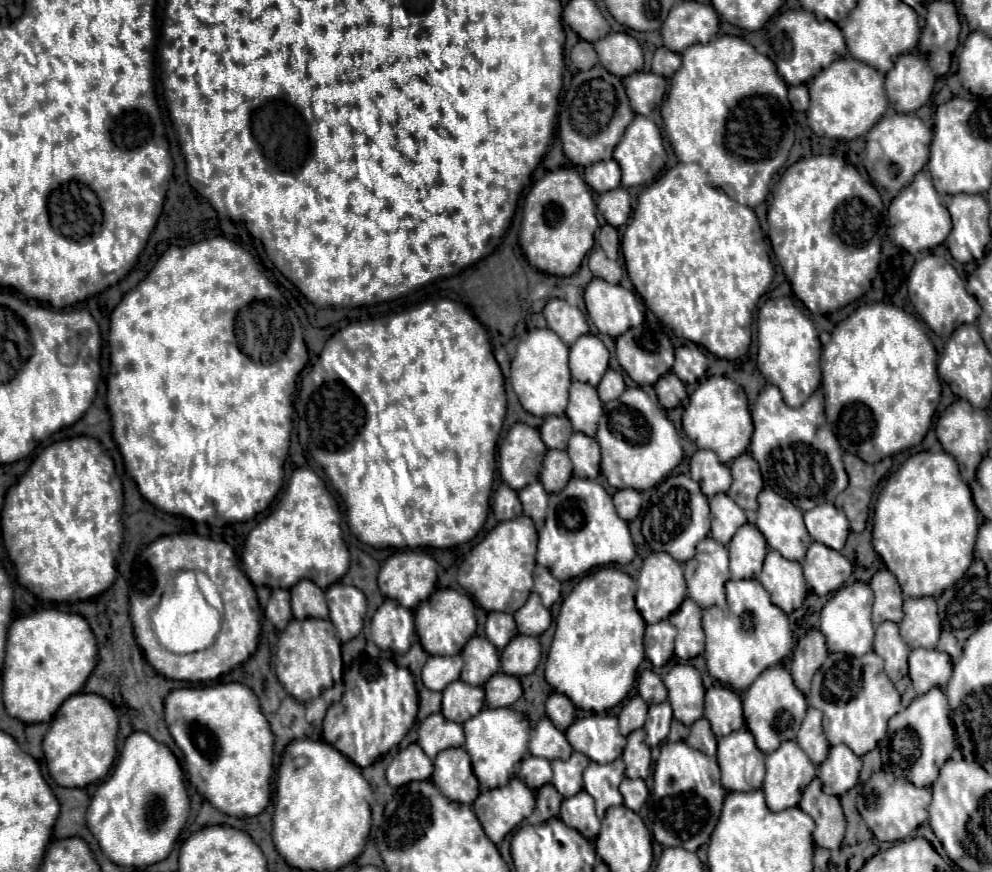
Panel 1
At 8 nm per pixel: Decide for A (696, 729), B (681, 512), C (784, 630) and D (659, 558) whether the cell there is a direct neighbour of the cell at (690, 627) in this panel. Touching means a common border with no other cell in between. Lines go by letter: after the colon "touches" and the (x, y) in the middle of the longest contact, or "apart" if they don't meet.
A: apart
B: apart
C: touches (703, 631)
D: touches (677, 608)

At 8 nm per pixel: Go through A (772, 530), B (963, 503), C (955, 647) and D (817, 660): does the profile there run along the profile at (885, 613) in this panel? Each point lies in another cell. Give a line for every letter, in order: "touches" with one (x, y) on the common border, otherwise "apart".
A: apart
B: touches (895, 579)
C: apart
D: apart

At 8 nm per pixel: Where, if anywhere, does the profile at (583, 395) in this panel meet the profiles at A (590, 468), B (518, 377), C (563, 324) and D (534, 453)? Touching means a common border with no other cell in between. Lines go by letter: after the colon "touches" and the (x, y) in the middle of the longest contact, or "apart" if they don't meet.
A: touches (583, 433)
B: touches (568, 396)
C: apart
D: apart

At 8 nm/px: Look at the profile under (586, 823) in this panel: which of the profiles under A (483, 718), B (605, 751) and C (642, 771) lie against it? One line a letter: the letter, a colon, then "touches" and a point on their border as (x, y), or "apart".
A: apart
B: apart
C: apart

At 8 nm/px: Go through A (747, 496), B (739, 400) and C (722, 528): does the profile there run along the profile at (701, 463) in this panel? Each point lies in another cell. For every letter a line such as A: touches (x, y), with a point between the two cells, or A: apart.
A: touches (730, 478)
B: touches (715, 455)
C: touches (717, 494)

